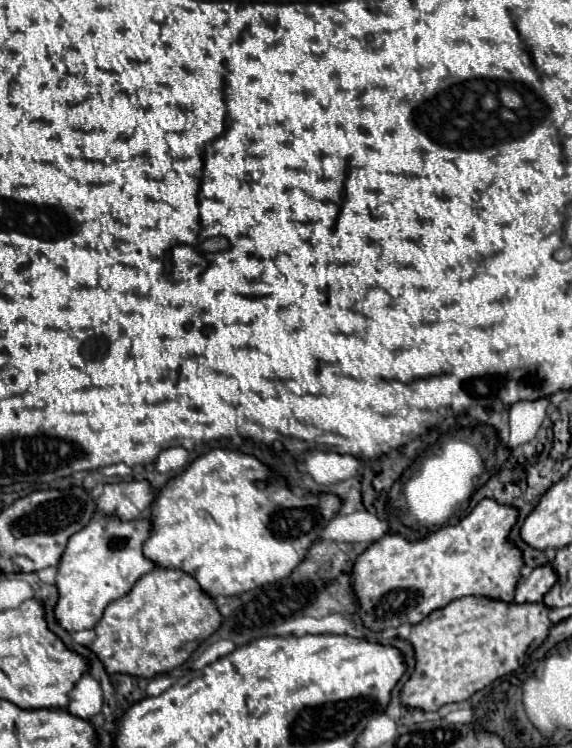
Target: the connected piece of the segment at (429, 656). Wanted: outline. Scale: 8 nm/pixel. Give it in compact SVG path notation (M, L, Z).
M463 597L429 613L421 623L411 627L405 639L415 653L415 671L401 689L401 705L437 711L443 705L469 699L475 691L515 671L545 641L551 629L547 613L549 609L543 603L509 605L477 597Z

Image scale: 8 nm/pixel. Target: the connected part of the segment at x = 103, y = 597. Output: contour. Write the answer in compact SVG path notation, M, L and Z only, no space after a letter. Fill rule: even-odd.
M93 517L89 525L73 533L57 565L57 605L53 609L55 621L69 633L91 629L111 601L129 593L129 589L155 565L141 553L141 545L149 537L149 521L117 521L117 517Z

